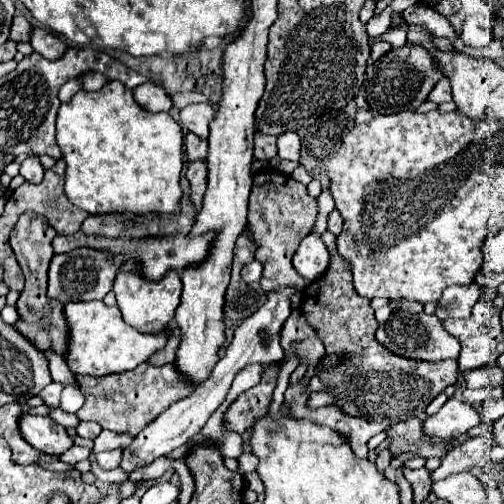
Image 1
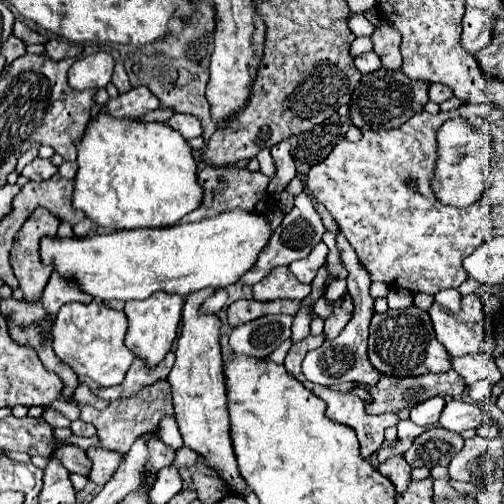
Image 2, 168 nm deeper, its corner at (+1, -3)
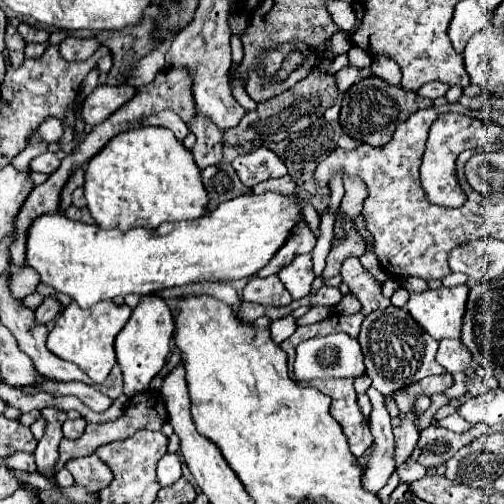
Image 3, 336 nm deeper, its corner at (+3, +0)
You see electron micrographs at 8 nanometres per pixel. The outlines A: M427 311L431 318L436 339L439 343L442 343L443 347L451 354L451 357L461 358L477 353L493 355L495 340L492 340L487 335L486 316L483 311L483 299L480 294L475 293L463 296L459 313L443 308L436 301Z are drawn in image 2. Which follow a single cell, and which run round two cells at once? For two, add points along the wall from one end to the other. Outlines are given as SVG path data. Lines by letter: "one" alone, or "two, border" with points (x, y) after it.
A: one

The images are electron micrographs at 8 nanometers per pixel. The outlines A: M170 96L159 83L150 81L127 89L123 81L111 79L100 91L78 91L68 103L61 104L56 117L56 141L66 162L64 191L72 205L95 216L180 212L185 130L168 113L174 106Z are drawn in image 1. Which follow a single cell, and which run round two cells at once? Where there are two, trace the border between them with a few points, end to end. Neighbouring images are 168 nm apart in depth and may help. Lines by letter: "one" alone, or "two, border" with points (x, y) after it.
A: two, border (132, 89), (132, 99), (140, 107), (150, 112), (167, 112)

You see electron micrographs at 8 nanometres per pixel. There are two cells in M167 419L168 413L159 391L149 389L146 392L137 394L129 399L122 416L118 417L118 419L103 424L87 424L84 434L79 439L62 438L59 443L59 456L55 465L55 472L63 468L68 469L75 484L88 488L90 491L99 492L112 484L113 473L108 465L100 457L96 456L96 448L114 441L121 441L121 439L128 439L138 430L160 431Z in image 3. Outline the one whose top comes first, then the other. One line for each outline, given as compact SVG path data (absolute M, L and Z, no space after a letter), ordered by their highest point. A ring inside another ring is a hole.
M149 389L146 392L137 394L132 399L129 399L122 416L118 417L118 419L103 424L87 424L84 434L79 439L62 438L62 441L59 443L59 456L55 465L55 472L65 468L71 459L93 455L96 452L96 448L100 448L101 445L121 441L121 439L128 439L138 430L160 431L162 425L167 422L167 419L168 413L159 391Z
M96 454L71 459L65 469L70 472L75 484L93 492L99 492L112 484L112 471Z

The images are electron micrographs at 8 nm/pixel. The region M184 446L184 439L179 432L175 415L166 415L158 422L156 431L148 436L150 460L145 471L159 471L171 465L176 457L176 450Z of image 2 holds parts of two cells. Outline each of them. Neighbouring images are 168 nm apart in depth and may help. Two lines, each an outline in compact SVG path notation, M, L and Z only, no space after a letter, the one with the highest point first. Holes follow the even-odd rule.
M174 414L161 418L156 431L151 433L150 436L161 440L161 442L172 447L175 451L184 446L184 439L179 432L178 421L176 421Z
M148 436L148 447L150 450L150 460L145 466L145 471L159 471L165 466L171 465L176 457L176 452L172 447L167 446L161 440Z

